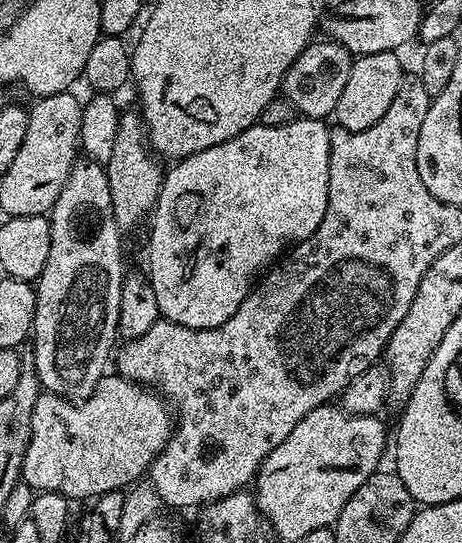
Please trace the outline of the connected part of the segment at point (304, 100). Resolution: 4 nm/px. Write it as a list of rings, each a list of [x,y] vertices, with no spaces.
[[[329,39],[311,40],[282,77],[281,92],[303,118],[326,119],[335,112],[352,64],[352,55],[340,43]]]

